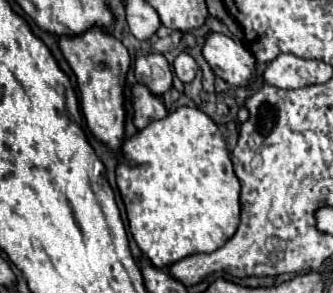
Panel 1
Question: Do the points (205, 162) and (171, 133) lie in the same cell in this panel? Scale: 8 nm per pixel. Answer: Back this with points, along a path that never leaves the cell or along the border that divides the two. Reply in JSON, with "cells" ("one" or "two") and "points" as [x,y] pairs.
{"cells":"one","points":[[188,153]]}

